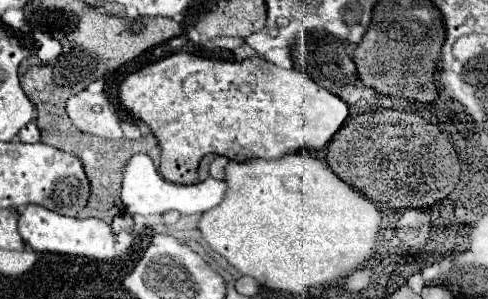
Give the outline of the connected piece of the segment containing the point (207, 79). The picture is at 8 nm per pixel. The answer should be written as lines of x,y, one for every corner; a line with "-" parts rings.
176,52
166,56
134,74
130,74
118,88
120,102
132,112
134,118
142,120
154,132
162,156
160,174
174,184
196,182
196,168
202,156
220,154
228,160
244,162
248,158
280,158
302,148
320,150
340,130
348,118
348,104
336,94
318,86
298,70
284,70
260,56
252,56
240,62
210,60
188,52

